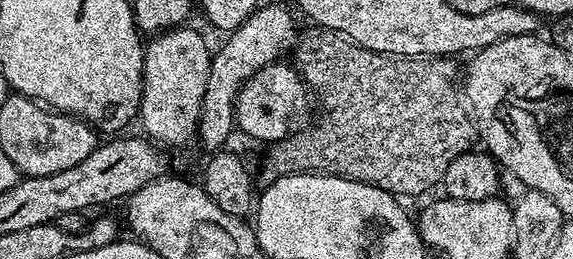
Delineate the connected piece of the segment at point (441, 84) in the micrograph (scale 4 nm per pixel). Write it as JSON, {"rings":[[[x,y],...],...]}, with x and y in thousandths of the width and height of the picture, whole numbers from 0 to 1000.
{"rings":[[[562,108],[548,120],[551,131],[536,131],[520,151],[511,181],[511,251],[522,274],[531,320],[545,351],[550,347],[564,375],[564,409],[571,429],[551,463],[545,486],[536,486],[531,502],[517,498],[513,510],[503,514],[501,529],[489,537],[487,548],[475,548],[464,568],[466,598],[459,610],[459,645],[454,649],[452,672],[449,656],[449,687],[454,707],[464,710],[482,703],[490,680],[499,672],[597,672],[600,687],[614,687],[625,703],[642,703],[667,734],[677,734],[681,749],[691,757],[705,757],[703,749],[738,749],[743,734],[752,734],[771,707],[777,680],[777,649],[784,649],[784,633],[791,633],[791,618],[798,618],[798,602],[815,591],[824,575],[825,552],[831,544],[832,506],[827,467],[818,436],[817,413],[812,405],[810,382],[805,375],[805,347],[794,336],[794,297],[803,297],[805,270],[794,259],[796,228],[782,216],[778,224],[698,224],[686,208],[660,208],[644,185],[630,185],[623,166],[611,162],[607,147],[600,147],[597,131],[585,131],[578,116]]]}

